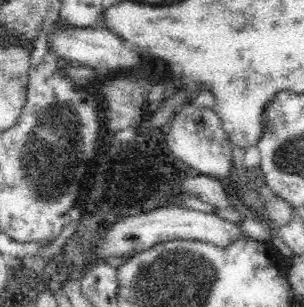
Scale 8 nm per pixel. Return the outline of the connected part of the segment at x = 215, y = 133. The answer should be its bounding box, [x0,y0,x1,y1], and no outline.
[167,103,235,181]

